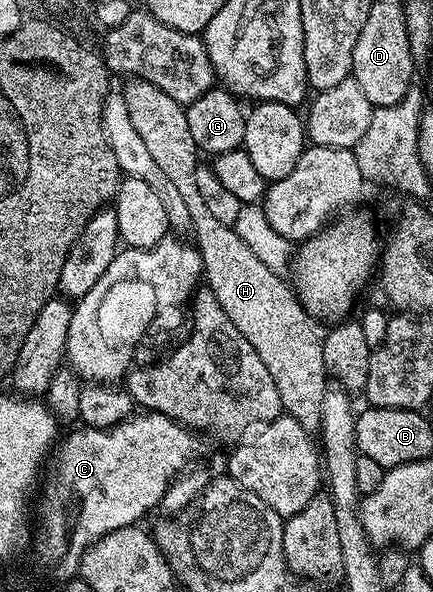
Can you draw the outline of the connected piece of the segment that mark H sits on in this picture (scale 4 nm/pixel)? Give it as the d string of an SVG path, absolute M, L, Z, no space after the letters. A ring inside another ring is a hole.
M131 78L130 83L126 88L121 88L121 95L124 97L124 101L128 105L128 117L132 117L132 125L136 128L136 133L140 133L140 137L144 140L144 145L148 149L148 153L156 161L156 165L161 171L168 177L168 181L172 181L172 185L180 192L180 197L183 198L184 205L187 206L188 215L192 218L192 237L194 244L198 251L201 253L201 263L203 267L203 278L206 286L209 288L210 292L214 297L220 302L220 307L224 309L224 313L228 315L228 319L232 321L232 325L239 329L240 333L247 338L248 343L252 345L256 353L260 356L260 361L264 363L268 368L268 373L271 374L273 381L276 384L276 389L280 395L281 405L283 407L283 412L287 415L293 417L294 420L299 421L304 425L304 429L311 433L317 432L321 428L322 424L322 411L323 411L323 401L324 393L326 392L328 386L328 372L326 370L326 362L323 357L323 347L322 347L322 337L321 334L317 333L314 326L315 322L313 318L303 309L302 303L299 302L298 296L295 295L293 288L286 282L286 284L281 280L282 277L274 272L265 265L264 262L260 261L256 253L253 253L252 249L249 249L248 245L241 241L238 234L235 233L234 228L231 224L224 223L217 220L213 216L212 212L207 208L204 200L202 200L201 192L196 189L196 169L200 166L200 152L196 141L192 141L192 133L188 129L188 117L186 116L186 107L183 104L177 103L172 97L167 95L167 93L162 92L156 87L156 85L150 84L146 80Z

